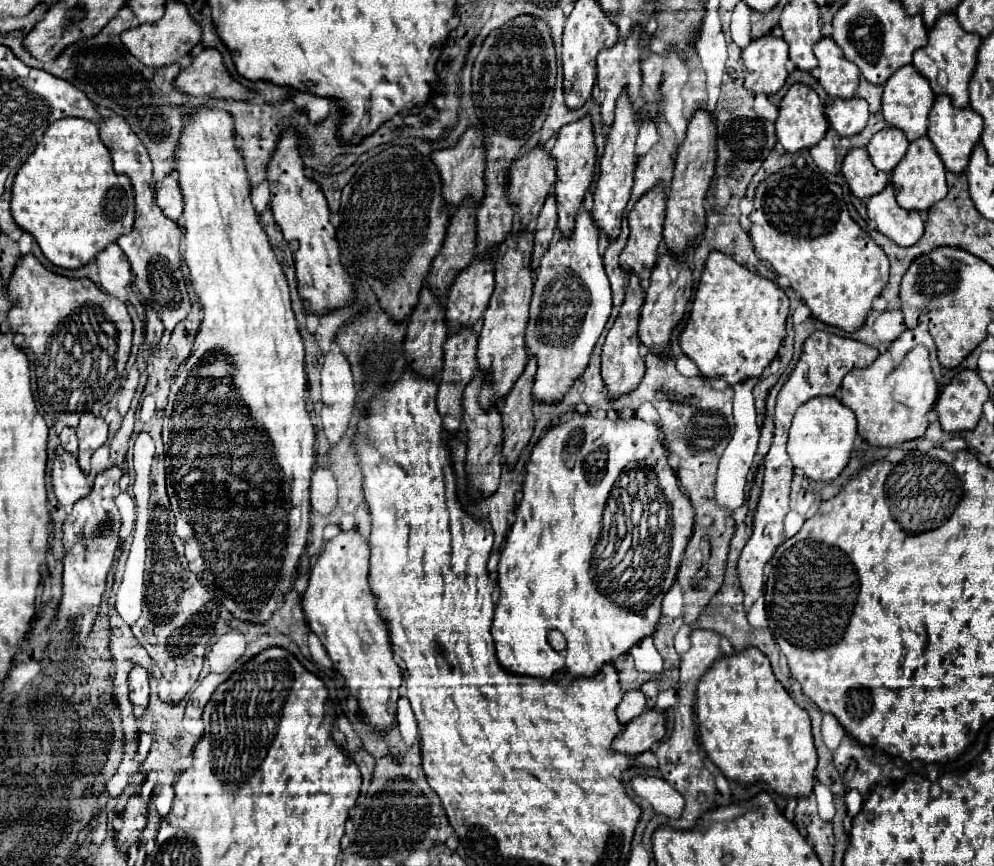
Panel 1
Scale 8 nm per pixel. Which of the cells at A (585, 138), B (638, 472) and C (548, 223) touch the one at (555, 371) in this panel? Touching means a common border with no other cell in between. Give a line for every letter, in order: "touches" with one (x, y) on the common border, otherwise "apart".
A: touches (573, 225)
B: apart
C: touches (545, 252)

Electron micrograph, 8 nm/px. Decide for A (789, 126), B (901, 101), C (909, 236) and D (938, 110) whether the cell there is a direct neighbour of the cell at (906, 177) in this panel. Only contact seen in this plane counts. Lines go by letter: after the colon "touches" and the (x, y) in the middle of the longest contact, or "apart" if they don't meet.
A: apart
B: touches (919, 137)
C: touches (897, 200)
D: touches (937, 151)

